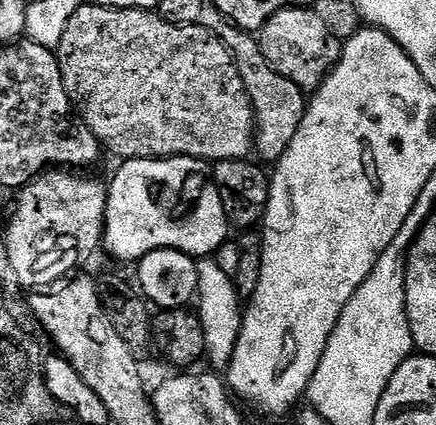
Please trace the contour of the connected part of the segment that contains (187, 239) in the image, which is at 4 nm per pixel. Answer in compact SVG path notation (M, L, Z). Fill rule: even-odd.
M166 156L155 160L124 160L121 165L121 168L116 172L116 177L110 180L108 184L108 205L104 215L104 234L102 237L103 247L108 247L108 252L114 259L139 262L146 254L150 254L154 250L162 250L163 248L173 248L174 250L185 252L185 254L193 258L211 257L229 239L230 225L226 218L226 210L222 210L222 198L218 194L218 186L216 185L214 172L210 167L209 161L195 160L189 156Z

